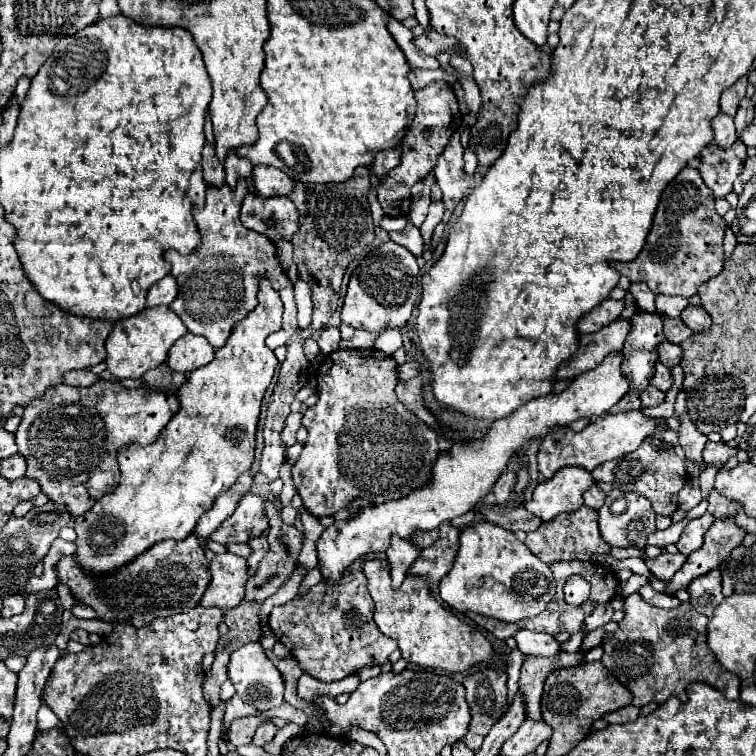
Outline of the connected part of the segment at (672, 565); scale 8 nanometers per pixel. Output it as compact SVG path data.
M663 552L661 556L653 558L653 560L645 560L647 568L661 580L669 580L683 564L685 564L687 556L677 552L677 554L669 554L669 552Z

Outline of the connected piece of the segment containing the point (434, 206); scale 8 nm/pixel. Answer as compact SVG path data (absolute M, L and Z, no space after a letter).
M435 200L435 202L431 202L429 214L427 214L427 218L425 218L423 226L421 226L421 234L423 234L425 244L431 242L431 232L441 222L441 218L443 218L443 202L441 200Z

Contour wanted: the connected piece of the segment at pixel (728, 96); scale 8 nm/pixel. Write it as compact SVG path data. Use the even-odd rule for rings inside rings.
M747 76L739 78L733 86L729 86L721 94L721 112L729 114L729 116L735 116L737 106L739 106L739 100L745 96L745 90L747 90Z

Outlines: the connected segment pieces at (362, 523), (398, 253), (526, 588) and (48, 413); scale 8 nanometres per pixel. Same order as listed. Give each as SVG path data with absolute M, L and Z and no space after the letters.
M621 350L607 354L599 366L573 378L563 392L547 394L527 402L507 418L493 422L493 426L485 432L483 438L455 442L451 452L439 454L427 484L415 488L411 494L385 504L365 506L349 520L335 520L329 528L323 530L321 538L317 540L317 564L319 572L323 574L323 582L327 582L329 586L339 584L343 580L343 574L357 558L369 552L385 552L393 534L405 540L413 540L419 530L435 530L441 522L453 520L473 510L489 494L499 474L507 470L507 462L511 462L513 454L521 450L527 442L543 440L555 426L569 426L579 418L603 416L629 390L629 380L623 374L621 364Z
M389 240L387 244L371 250L351 274L341 310L341 322L353 326L355 330L367 330L373 334L379 334L383 330L403 332L413 312L413 304L419 296L417 278L417 258L403 246Z
M479 520L461 530L457 556L455 556L453 568L439 582L439 596L457 614L475 612L475 614L497 618L503 622L519 622L523 618L533 618L547 608L547 604L555 596L555 578L549 566L541 562L523 542L519 542L513 536L513 532L503 530L487 520Z
M99 380L87 388L73 388L67 384L49 386L43 396L35 398L31 404L25 406L23 420L15 432L19 454L27 460L27 474L25 478L37 480L41 492L49 496L51 502L67 506L71 520L75 520L117 484L119 468L115 462L115 454L121 446L139 444L147 446L155 442L157 434L165 428L165 424L173 418L175 410L179 410L179 402L175 394L155 392L147 388L125 390L119 382Z

